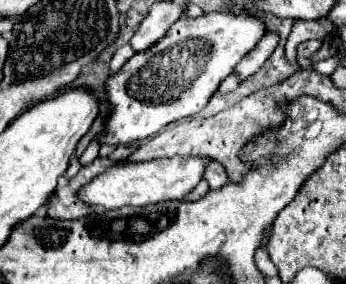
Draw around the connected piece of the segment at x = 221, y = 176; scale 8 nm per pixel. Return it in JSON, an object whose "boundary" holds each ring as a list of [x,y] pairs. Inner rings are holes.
{"boundary":[[[210,161],[206,165],[206,173],[204,173],[204,179],[210,183],[210,189],[220,189],[222,185],[228,183],[228,175],[224,171],[224,167],[216,161]]]}

